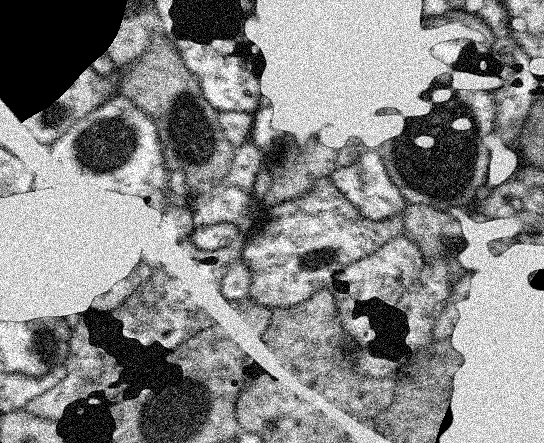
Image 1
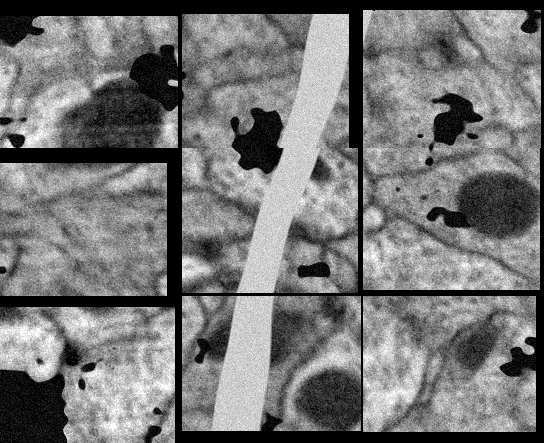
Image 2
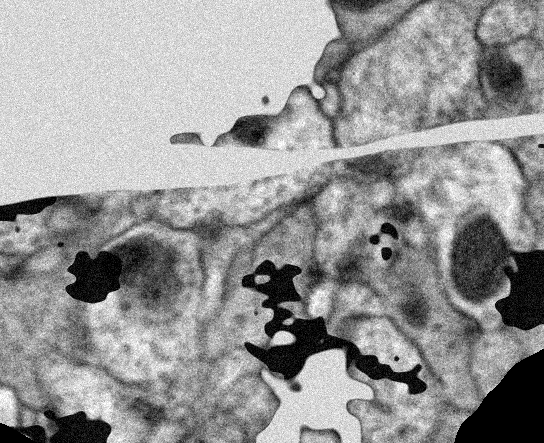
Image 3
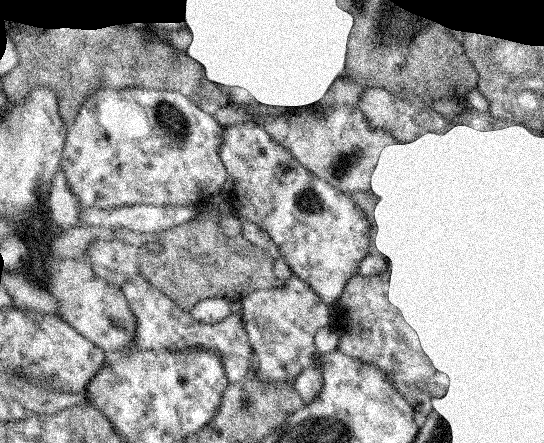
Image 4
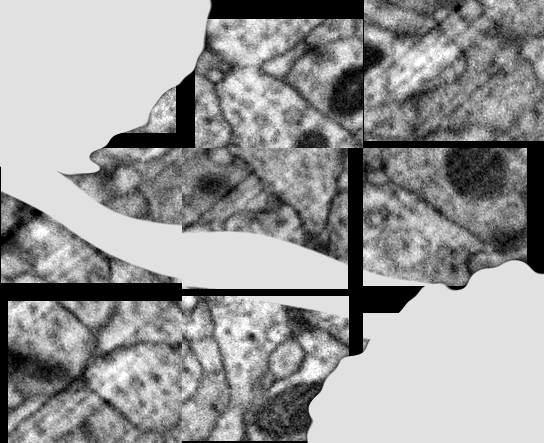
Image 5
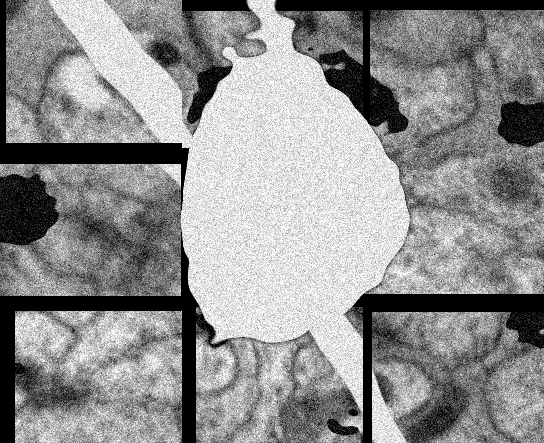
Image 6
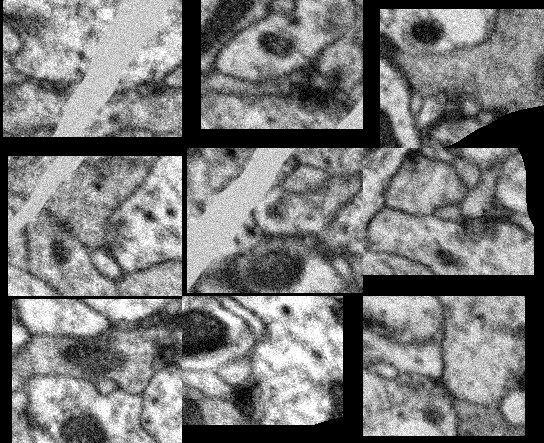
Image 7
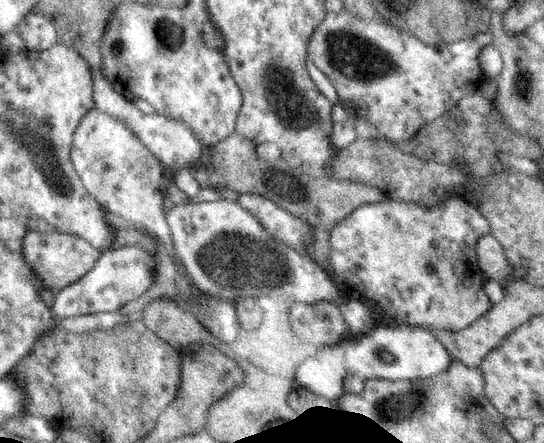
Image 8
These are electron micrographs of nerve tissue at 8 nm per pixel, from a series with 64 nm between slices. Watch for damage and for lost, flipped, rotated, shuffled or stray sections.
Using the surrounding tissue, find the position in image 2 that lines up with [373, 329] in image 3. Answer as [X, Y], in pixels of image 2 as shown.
[189, 314]

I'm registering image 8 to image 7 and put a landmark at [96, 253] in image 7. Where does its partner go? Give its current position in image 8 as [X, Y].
[495, 67]

